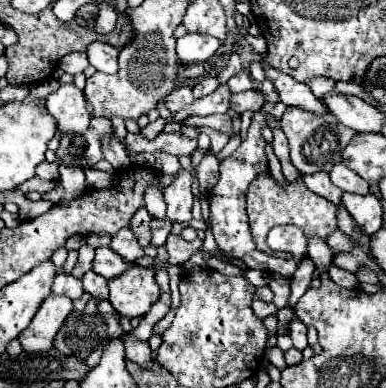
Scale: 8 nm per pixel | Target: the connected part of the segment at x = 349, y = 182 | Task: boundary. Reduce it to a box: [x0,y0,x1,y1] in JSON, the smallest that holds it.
[330,163,368,195]

